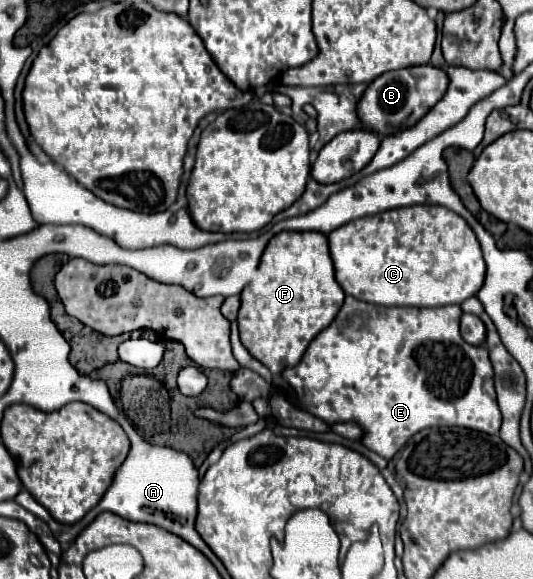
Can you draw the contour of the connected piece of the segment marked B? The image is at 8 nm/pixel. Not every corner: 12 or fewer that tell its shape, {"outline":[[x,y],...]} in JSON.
{"outline":[[432,65],[380,75],[358,101],[380,137],[422,119],[446,93]]}

